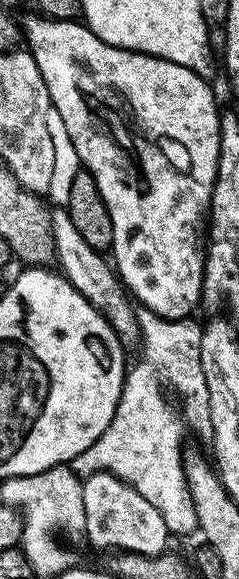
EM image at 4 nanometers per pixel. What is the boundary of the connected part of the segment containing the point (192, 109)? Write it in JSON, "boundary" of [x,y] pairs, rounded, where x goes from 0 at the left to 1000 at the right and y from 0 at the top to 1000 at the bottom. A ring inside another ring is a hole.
{"boundary":[[[172,31],[176,35],[126,35],[100,41],[100,69],[117,78],[117,88],[142,98],[151,114],[201,149],[201,162],[222,192],[259,206],[259,221],[326,268],[326,276],[356,295],[385,301],[402,321],[418,328],[418,342],[435,342],[435,356],[452,356],[452,370],[469,377],[469,404],[477,425],[469,430],[469,456],[510,485],[523,503],[565,520],[582,518],[594,532],[636,535],[690,553],[770,553],[799,544],[795,539],[845,518],[854,506],[854,472],[862,466],[862,435],[854,421],[828,413],[849,413],[854,396],[870,387],[866,368],[879,364],[879,344],[895,333],[895,316],[912,299],[912,275],[921,273],[921,238],[929,237],[929,204],[921,185],[895,174],[895,159],[874,152],[866,133],[828,131],[787,114],[753,114],[736,107],[703,107],[665,97],[623,97],[598,90],[561,90],[548,83],[490,83],[464,76],[439,76],[406,59],[356,40],[310,35],[234,35],[222,31]]]}

